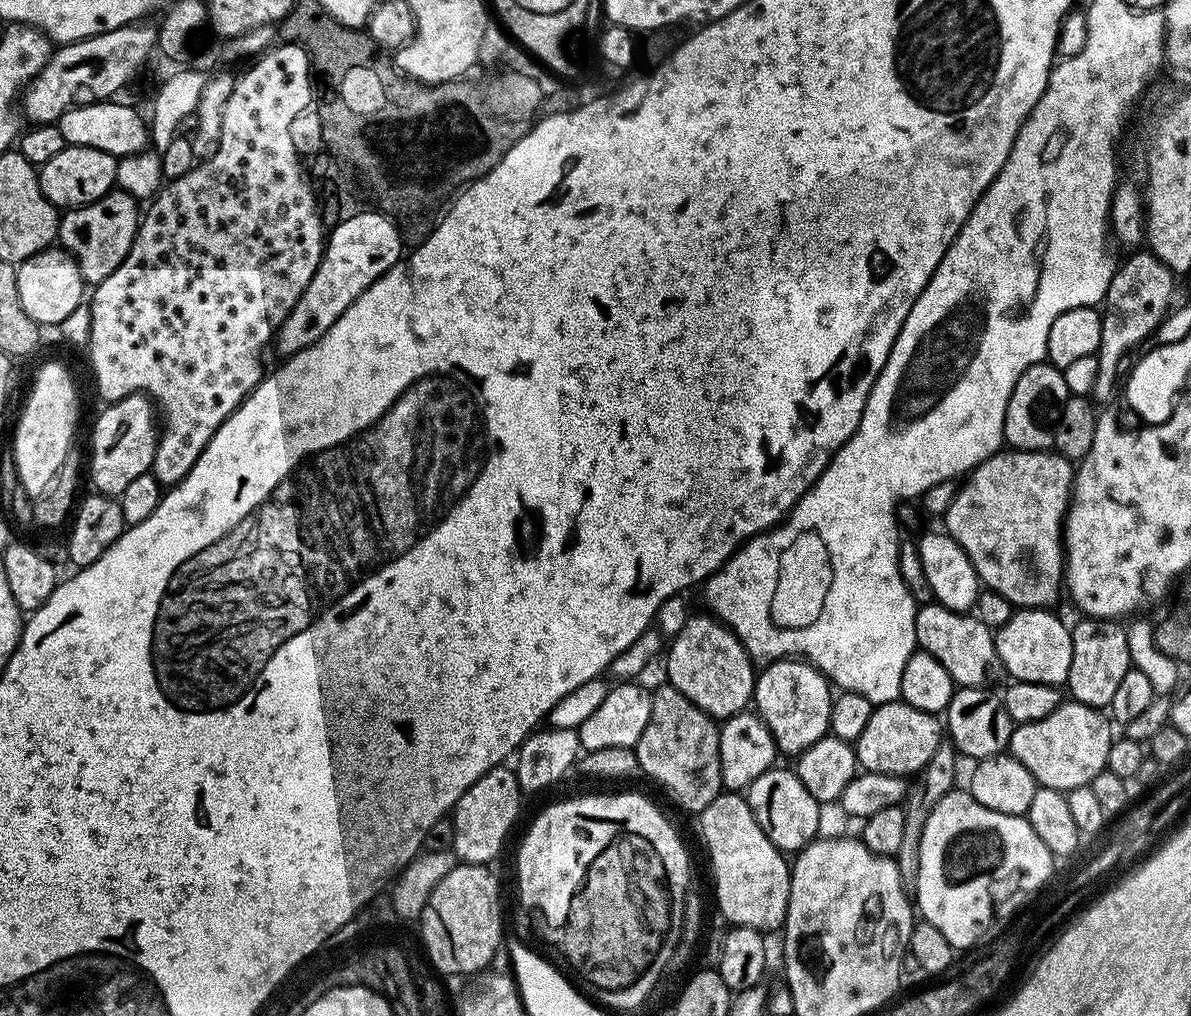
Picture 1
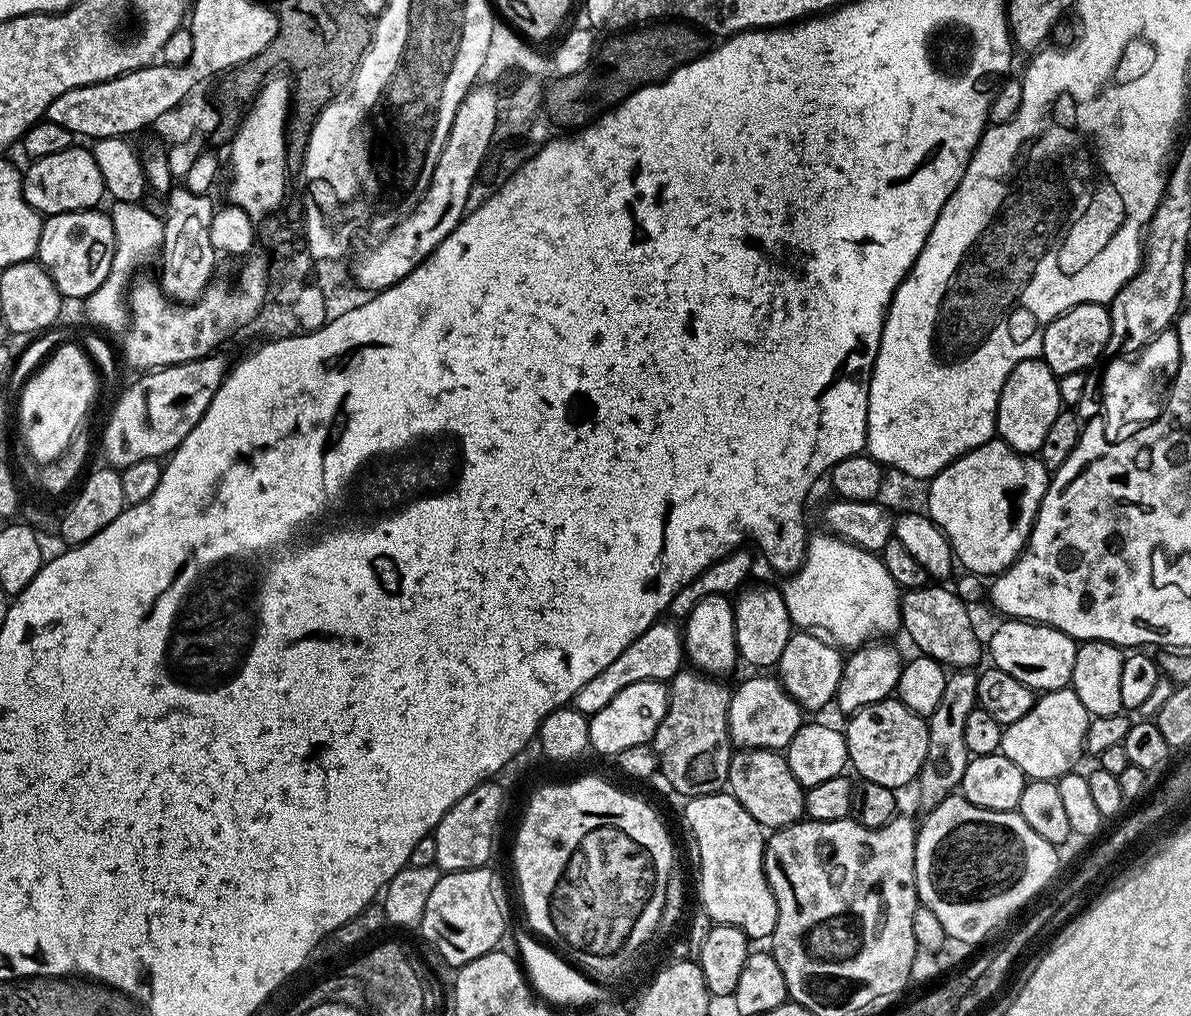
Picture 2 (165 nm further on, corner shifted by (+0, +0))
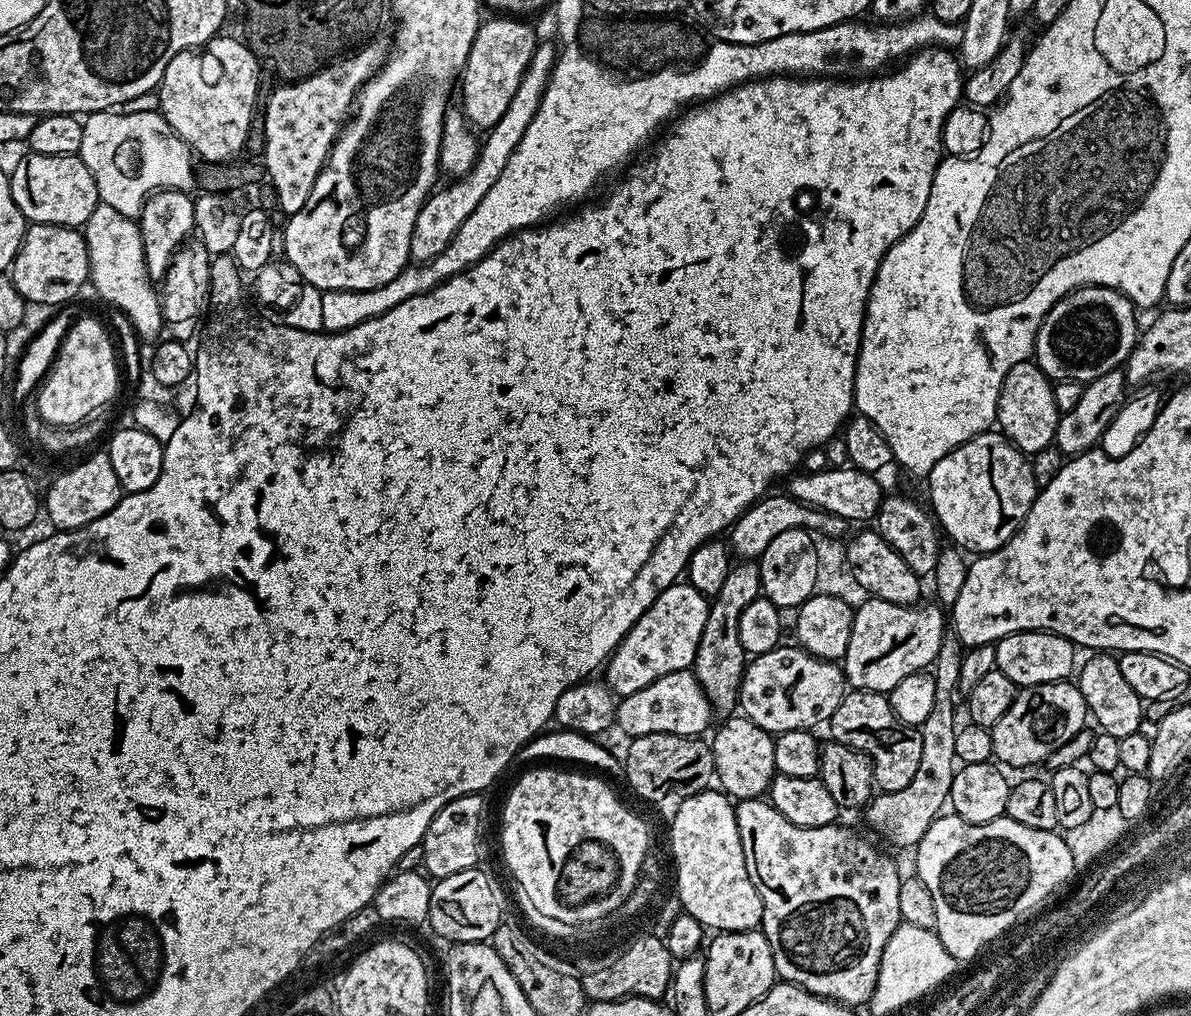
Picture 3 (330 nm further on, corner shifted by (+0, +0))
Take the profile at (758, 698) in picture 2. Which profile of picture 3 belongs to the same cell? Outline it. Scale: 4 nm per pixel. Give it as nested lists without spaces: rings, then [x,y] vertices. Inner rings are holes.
[[[779,646],[768,653],[753,655],[747,661],[740,683],[739,711],[750,722],[754,722],[754,726],[762,726],[762,730],[773,734],[790,730],[816,730],[819,724],[827,725],[846,695],[844,670],[839,663],[820,660],[799,646],[791,647]]]

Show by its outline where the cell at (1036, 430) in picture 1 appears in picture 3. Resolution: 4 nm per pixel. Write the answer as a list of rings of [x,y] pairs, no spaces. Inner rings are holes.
[[[1031,359],[1015,364],[1002,382],[996,407],[996,424],[1014,447],[1025,454],[1035,454],[1055,441],[1056,427],[1062,415],[1055,404],[1053,381]]]

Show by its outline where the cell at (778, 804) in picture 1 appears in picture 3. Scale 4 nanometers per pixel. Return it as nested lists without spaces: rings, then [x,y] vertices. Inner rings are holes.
[[[733,714],[723,721],[724,724],[716,732],[716,737],[711,737],[710,743],[714,762],[716,763],[716,776],[719,787],[723,789],[729,797],[741,800],[755,800],[763,797],[772,785],[773,777],[777,775],[774,766],[774,736],[773,733],[762,730],[762,726],[754,726],[743,714]]]

